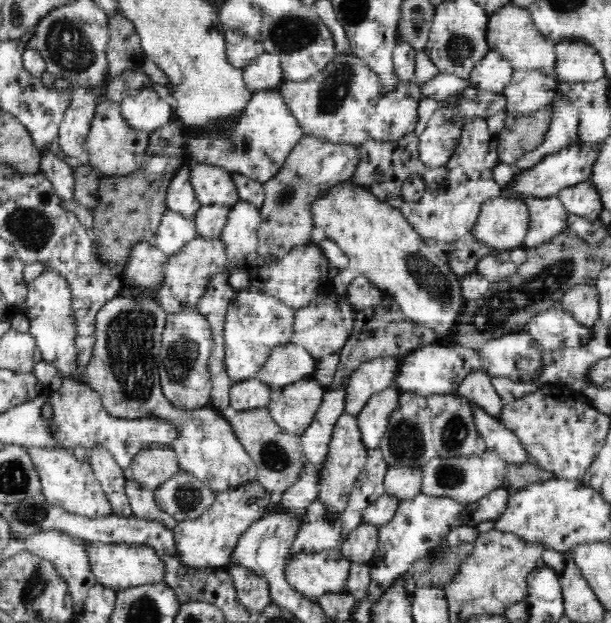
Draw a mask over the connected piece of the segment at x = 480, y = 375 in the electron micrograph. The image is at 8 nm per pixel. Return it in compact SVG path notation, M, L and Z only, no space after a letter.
M482 369L468 371L462 383L456 387L454 396L465 397L479 403L490 415L499 417L503 401L491 382L491 377Z

